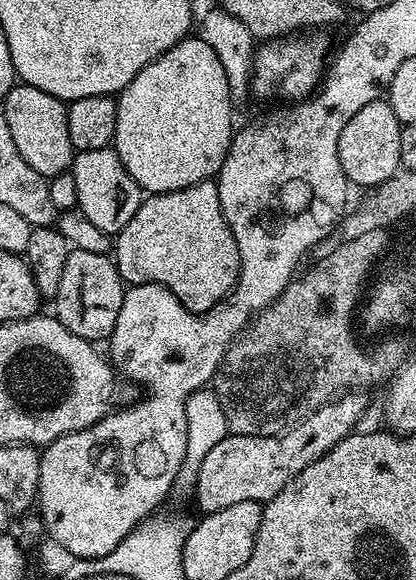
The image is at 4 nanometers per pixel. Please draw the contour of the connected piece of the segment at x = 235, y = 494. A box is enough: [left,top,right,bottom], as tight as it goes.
[194,390,369,513]

